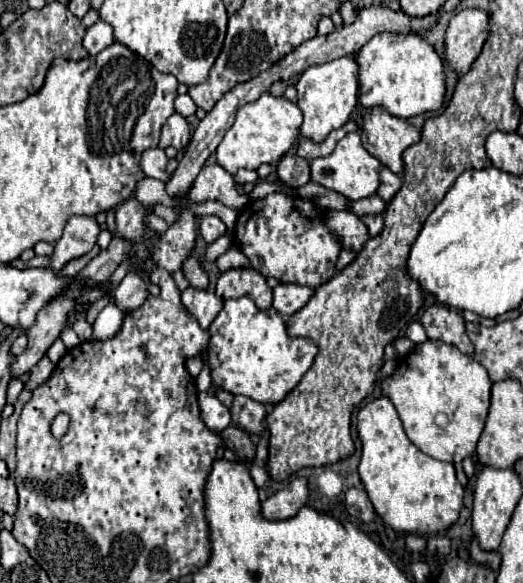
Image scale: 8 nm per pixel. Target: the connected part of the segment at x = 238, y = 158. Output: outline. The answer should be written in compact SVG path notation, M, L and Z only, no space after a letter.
M263 93L255 103L247 103L247 107L241 107L237 111L235 123L227 129L223 141L219 143L215 157L221 167L225 167L229 173L235 173L237 169L257 169L265 163L277 163L291 145L301 137L301 109L297 103L281 97L275 97L271 93Z

